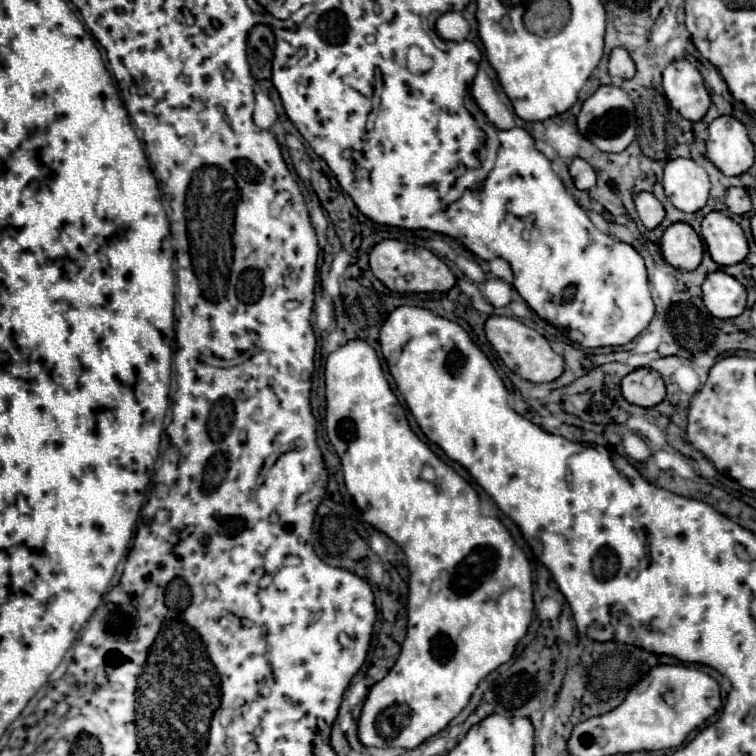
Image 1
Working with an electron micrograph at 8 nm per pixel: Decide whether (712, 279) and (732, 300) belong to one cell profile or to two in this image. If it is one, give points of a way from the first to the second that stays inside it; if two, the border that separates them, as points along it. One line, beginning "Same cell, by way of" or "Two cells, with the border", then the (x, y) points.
Same cell, by way of (721, 291)

